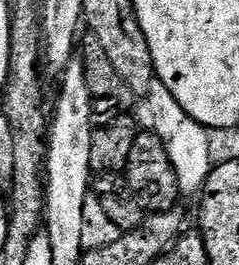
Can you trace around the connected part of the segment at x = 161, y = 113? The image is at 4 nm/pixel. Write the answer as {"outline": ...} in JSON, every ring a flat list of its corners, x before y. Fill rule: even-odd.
{"outline":[[156,77,151,81,147,102,149,115,153,118,151,130,163,141,167,157,171,157,171,165,175,169,175,177,179,181,182,196,196,196,204,188,209,172,215,166,213,147,209,144,210,132,202,123,189,116,187,109,183,109,183,105,179,105,179,101,171,97,171,89,167,89,167,85,163,85]]}

